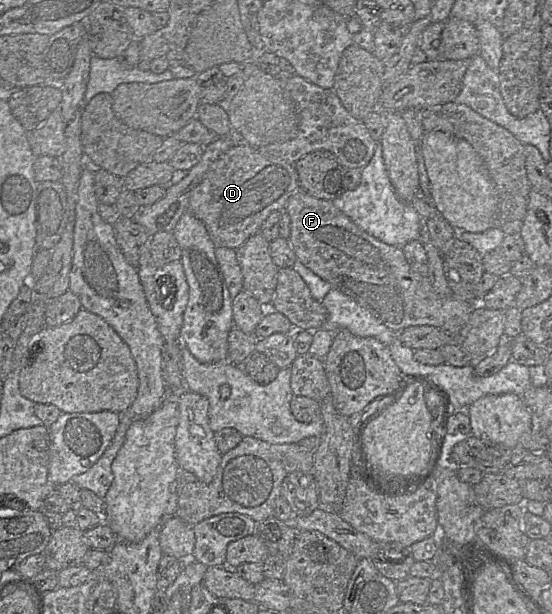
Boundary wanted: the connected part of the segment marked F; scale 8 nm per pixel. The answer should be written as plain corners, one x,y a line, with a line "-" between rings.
295,191
284,210
290,216
288,238
297,259
316,275
353,299
393,332
408,326
429,325
458,340
468,321
472,304
438,295
428,276
414,272
402,248
385,244
359,228
330,200

